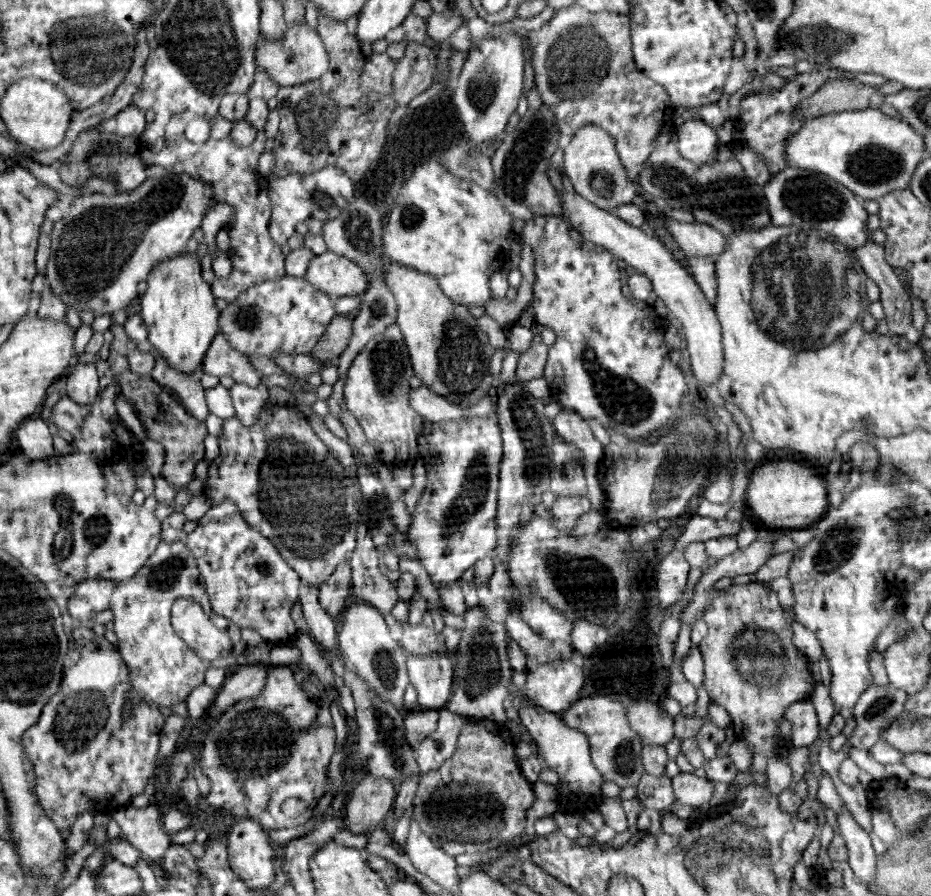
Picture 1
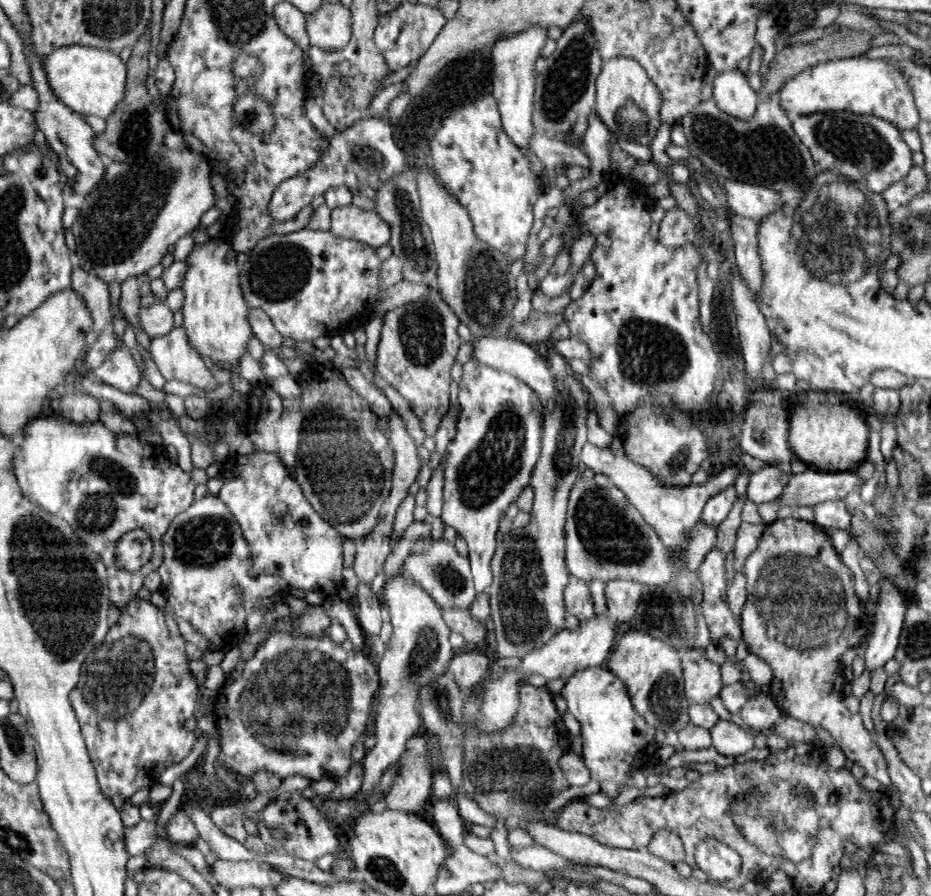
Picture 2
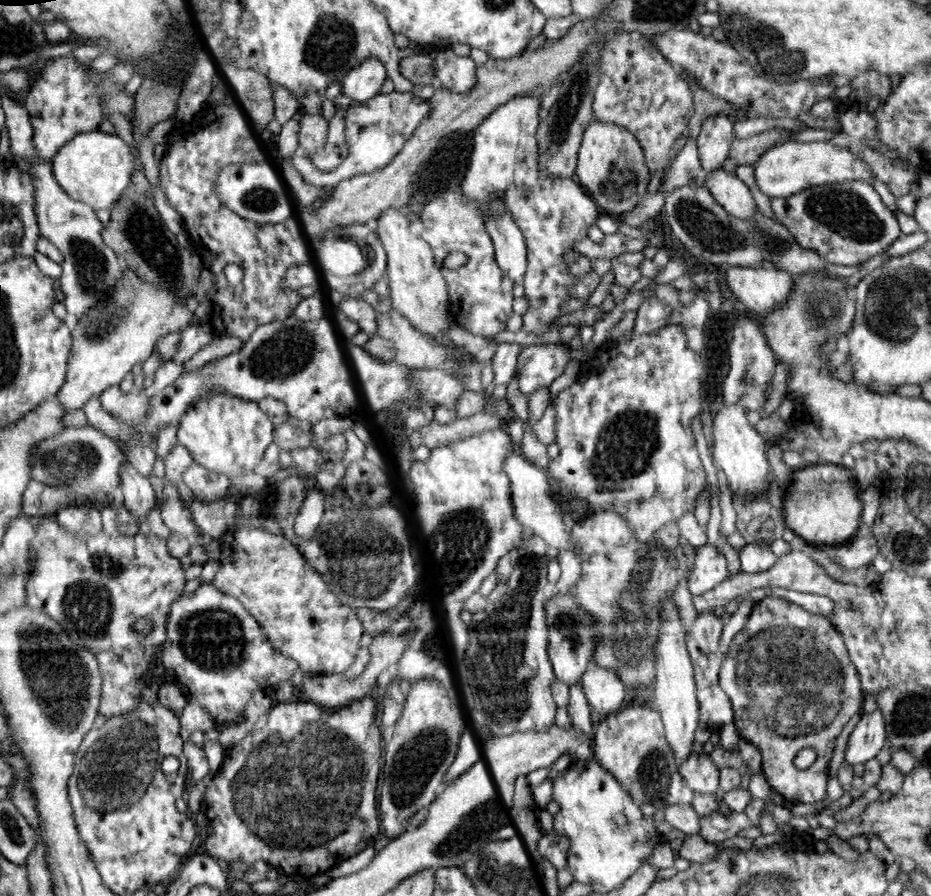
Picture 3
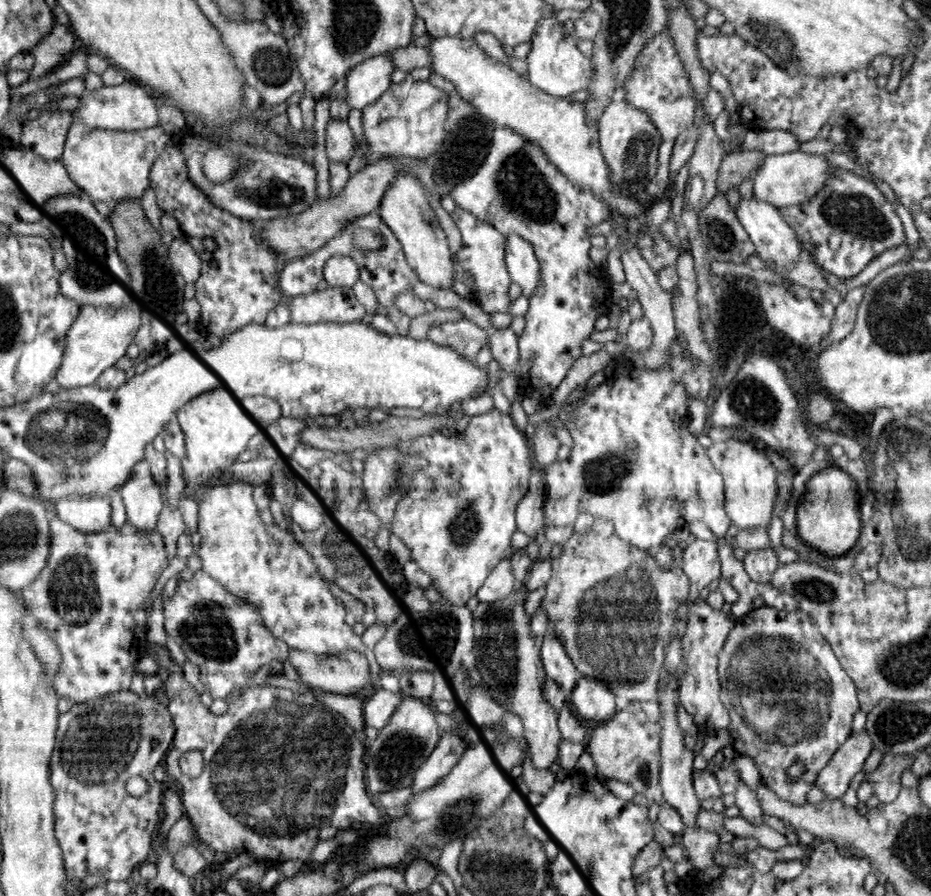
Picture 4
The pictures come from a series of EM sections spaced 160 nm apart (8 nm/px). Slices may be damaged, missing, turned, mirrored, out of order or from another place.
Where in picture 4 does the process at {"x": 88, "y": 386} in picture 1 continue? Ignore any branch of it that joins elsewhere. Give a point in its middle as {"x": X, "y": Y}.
{"x": 142, "y": 496}

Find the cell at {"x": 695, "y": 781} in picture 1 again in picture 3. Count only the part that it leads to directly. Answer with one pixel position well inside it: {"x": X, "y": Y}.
{"x": 717, "y": 828}

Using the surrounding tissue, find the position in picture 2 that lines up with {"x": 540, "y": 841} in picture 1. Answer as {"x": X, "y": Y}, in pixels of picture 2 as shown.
{"x": 586, "y": 790}

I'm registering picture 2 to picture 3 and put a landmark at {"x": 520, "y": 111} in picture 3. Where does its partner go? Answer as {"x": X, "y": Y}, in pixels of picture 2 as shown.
{"x": 542, "y": 27}

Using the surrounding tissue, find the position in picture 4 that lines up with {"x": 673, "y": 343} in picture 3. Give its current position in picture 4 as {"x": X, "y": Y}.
{"x": 680, "y": 344}

